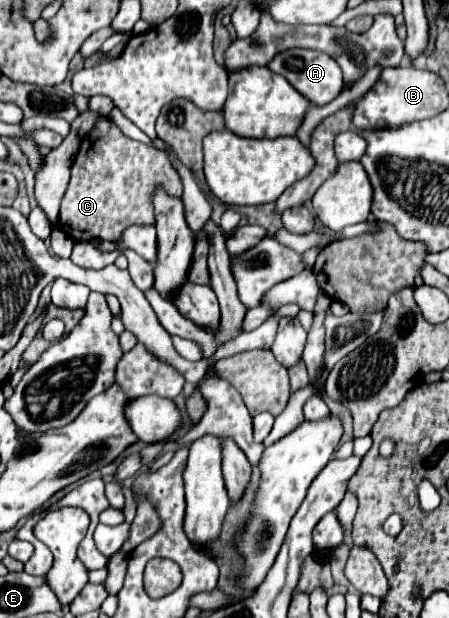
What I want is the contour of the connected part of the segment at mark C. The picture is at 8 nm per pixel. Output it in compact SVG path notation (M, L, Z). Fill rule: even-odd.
M99 117L97 125L83 137L77 157L71 167L71 183L61 203L59 225L61 229L73 237L75 241L121 241L121 233L129 225L155 225L155 211L153 211L153 191L157 187L165 187L165 193L173 197L183 195L183 183L177 171L171 167L167 155L157 151L145 143L127 139L119 127L109 117Z

